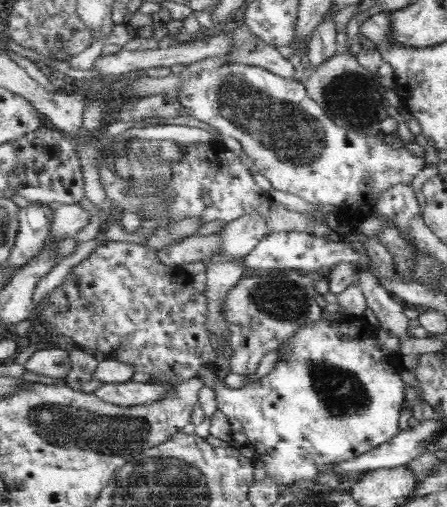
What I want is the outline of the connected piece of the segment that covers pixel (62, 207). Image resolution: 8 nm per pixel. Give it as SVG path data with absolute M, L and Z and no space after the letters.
M53 204L55 205L53 213L53 222L48 240L58 238L73 237L79 230L85 228L91 220L89 212L79 205L74 204Z

